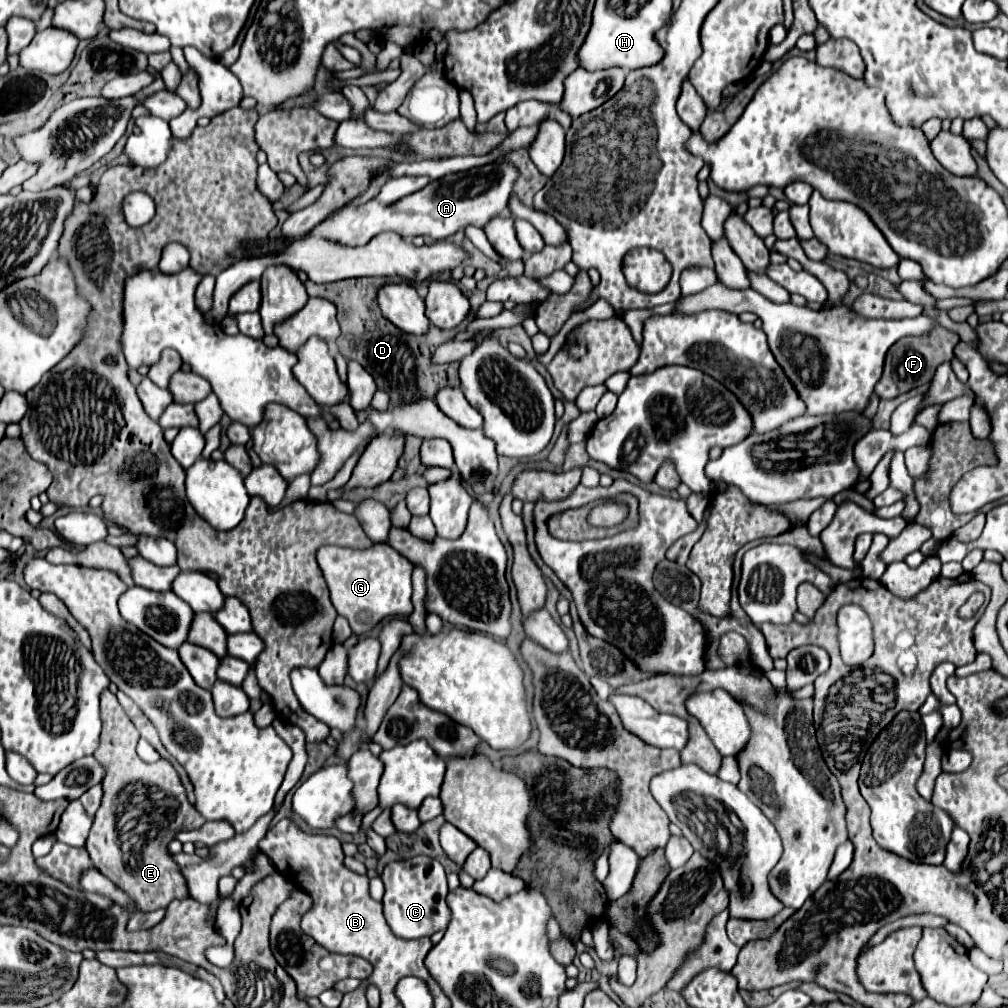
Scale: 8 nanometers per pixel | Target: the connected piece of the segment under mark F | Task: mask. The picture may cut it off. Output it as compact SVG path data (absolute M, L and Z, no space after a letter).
M938 326L930 332L930 336L924 338L902 338L896 342L896 346L890 348L888 356L886 356L886 364L884 364L884 374L880 378L880 382L876 384L876 394L884 400L892 400L900 394L910 392L912 388L918 386L928 386L934 378L936 368L954 358L954 346L960 342L960 336L956 332L946 330L944 326Z

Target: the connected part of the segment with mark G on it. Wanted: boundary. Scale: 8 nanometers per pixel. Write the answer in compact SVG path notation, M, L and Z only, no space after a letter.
M374 544L368 550L322 546L316 558L336 612L350 622L354 634L370 632L384 618L408 618L412 614L412 564L390 544Z

